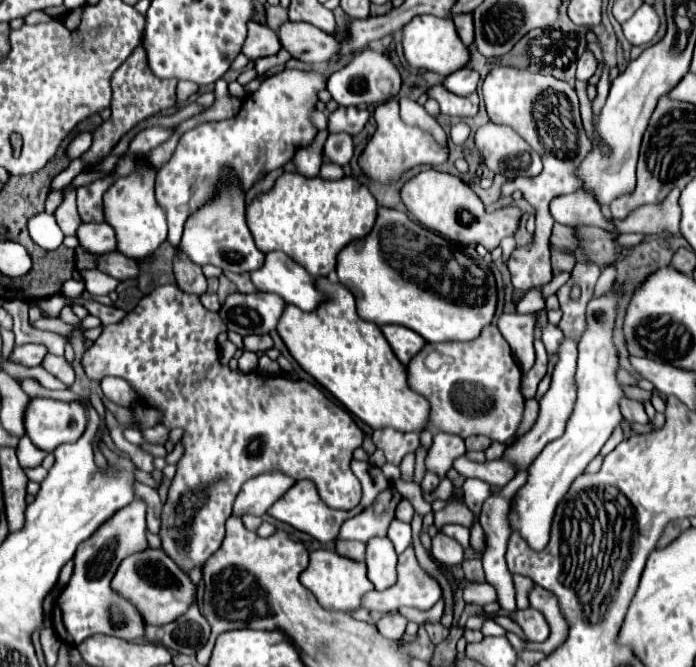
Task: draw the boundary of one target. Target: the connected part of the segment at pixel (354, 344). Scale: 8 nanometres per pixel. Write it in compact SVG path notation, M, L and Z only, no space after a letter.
M320 278L320 282L324 282L324 290L332 290L336 302L328 302L316 314L304 314L296 306L288 306L284 318L280 318L278 334L294 360L372 430L394 428L398 432L422 432L430 428L430 404L408 386L406 368L392 354L382 330L374 322L358 316L350 290L328 278Z

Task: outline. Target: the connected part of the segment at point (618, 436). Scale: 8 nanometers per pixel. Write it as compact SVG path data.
M620 426L616 427L613 431L613 433L611 434L610 438L607 440L607 442L604 444L604 446L602 447L600 454L602 456L606 456L607 454L609 454L612 450L614 450L614 448L620 444L620 442L622 442L622 440L624 439L623 436L623 431L622 428Z

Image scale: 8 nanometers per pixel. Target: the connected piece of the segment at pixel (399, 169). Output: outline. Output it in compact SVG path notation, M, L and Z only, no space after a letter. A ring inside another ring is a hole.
M390 98L388 102L380 104L374 110L374 118L376 118L378 128L376 128L374 136L370 138L368 146L364 148L364 152L358 158L358 164L368 178L378 180L378 182L392 182L400 174L410 170L412 166L420 166L420 164L438 166L438 164L446 162L448 150L438 146L438 142L434 140L434 136L430 132L426 132L418 126L408 126L408 124L402 122L396 98Z

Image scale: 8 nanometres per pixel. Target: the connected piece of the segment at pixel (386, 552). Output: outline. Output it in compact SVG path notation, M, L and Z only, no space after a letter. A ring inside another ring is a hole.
M372 538L372 542L366 544L368 556L368 578L374 584L376 590L386 590L396 584L396 552L388 538Z

